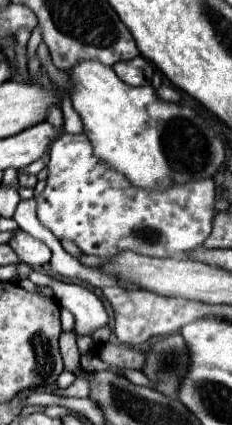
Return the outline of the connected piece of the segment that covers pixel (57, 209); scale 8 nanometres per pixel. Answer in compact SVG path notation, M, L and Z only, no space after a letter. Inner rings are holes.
M63 134L55 144L53 144L53 148L51 148L51 158L49 158L49 164L47 164L47 168L49 168L49 174L47 174L47 186L45 186L45 190L41 192L41 196L37 198L37 216L39 216L39 220L61 240L61 238L69 238L69 240L73 240L79 248L81 248L81 252L83 254L95 254L95 256L103 256L103 258L107 258L107 256L113 256L113 254L117 254L119 250L131 250L131 252L137 252L137 254L143 254L143 256L153 256L153 254L149 254L149 252L165 252L163 256L167 258L167 256L175 256L175 254L183 254L183 252L191 252L191 250L195 250L195 248L199 248L199 246L203 246L203 242L205 242L205 238L211 234L211 220L213 220L213 216L215 216L215 210L213 210L213 202L215 202L215 182L211 180L211 178L205 178L205 180L192 180L190 182L185 182L185 184L171 184L167 190L139 190L139 188L135 188L135 186L131 186L131 182L121 174L121 172L117 172L117 170L113 170L111 166L107 166L107 162L103 162L101 158L97 158L95 154L93 154L93 146L91 146L91 142L87 140L87 136L85 134ZM97 188L105 188L105 194L107 194L107 188L111 188L111 198L103 204L103 208L97 208L95 206L95 192L97 192Z

